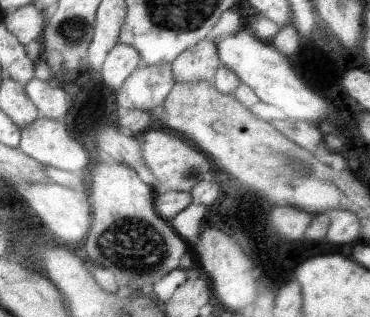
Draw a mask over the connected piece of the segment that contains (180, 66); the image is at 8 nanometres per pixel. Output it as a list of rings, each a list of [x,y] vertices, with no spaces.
[[[200,41],[192,47],[188,47],[184,53],[180,53],[172,61],[172,77],[176,81],[194,83],[194,81],[212,81],[216,71],[220,69],[220,59],[216,51],[216,43],[212,41]]]

